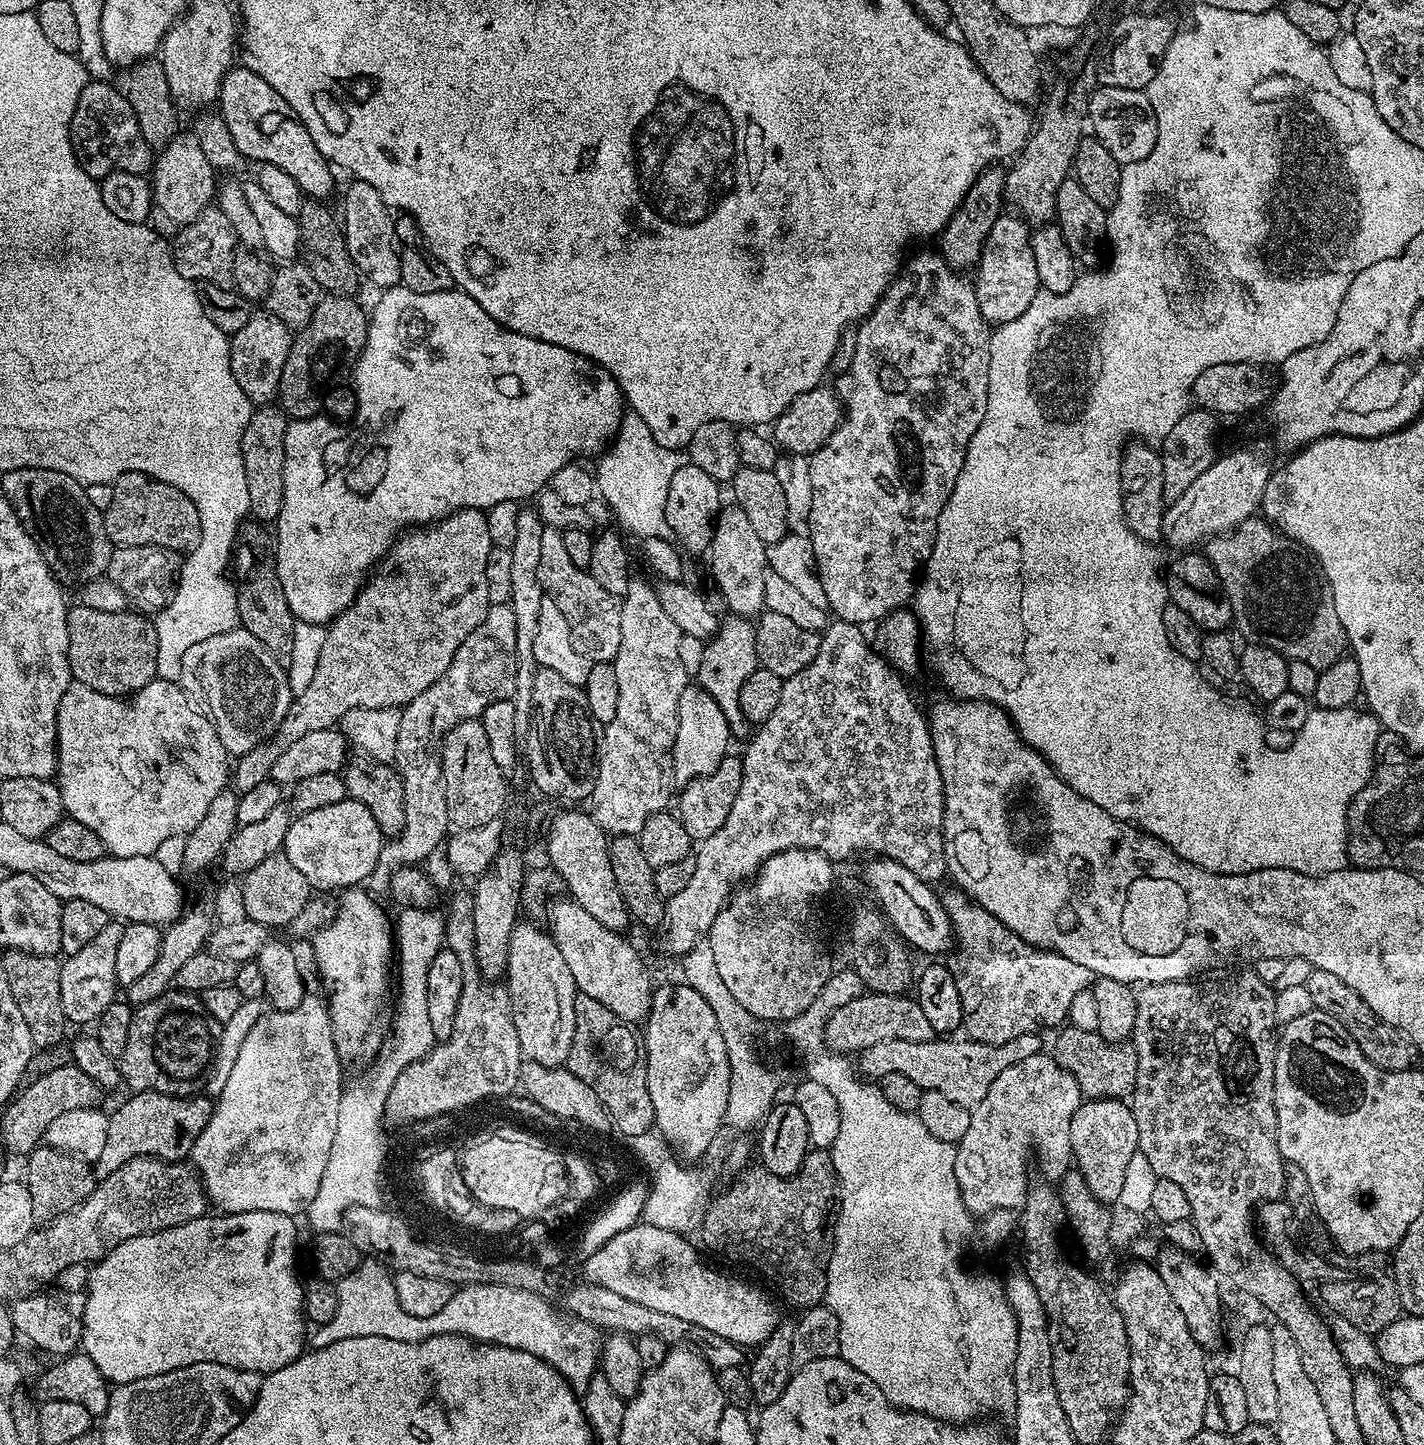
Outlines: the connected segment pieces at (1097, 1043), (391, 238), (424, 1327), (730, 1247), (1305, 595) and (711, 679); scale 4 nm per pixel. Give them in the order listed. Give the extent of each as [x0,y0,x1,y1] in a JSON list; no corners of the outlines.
[[1050,1026,1138,1100],[342,179,401,290],[311,1259,596,1394],[698,1148,840,1310],[1202,515,1346,670],[694,614,760,730]]

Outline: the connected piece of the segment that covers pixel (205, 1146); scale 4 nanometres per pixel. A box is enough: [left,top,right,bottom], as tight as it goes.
[190,994,345,1217]

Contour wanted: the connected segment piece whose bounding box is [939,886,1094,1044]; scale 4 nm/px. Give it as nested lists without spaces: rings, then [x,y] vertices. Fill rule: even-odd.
[[[949,886],[939,893],[939,898],[952,923],[956,952],[952,973],[962,998],[962,1028],[968,1031],[967,1039],[1001,1044],[1018,1038],[1018,1034],[1040,1034],[1043,1028],[1055,1029],[1067,1021],[1074,998],[1089,991],[1094,983],[1086,966],[1027,944],[958,887]]]

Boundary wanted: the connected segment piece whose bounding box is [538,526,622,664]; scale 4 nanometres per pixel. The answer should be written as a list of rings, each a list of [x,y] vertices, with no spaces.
[[[544,527],[542,530],[542,554],[538,561],[538,582],[542,586],[545,597],[566,614],[566,622],[570,622],[570,634],[574,638],[574,646],[578,654],[582,654],[597,664],[607,664],[612,662],[618,654],[621,645],[621,601],[610,590],[602,590],[598,582],[589,572],[578,566],[574,566],[574,561],[570,559],[566,551],[566,545],[562,542],[562,531],[559,528]]]

